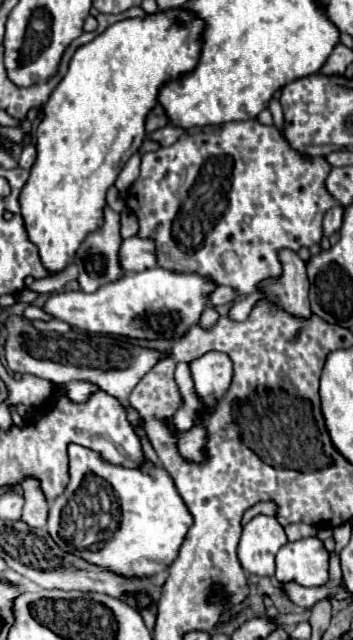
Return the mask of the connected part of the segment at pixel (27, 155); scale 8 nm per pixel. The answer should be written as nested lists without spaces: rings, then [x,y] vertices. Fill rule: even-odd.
[[[27,144],[27,146],[23,146],[23,152],[21,152],[21,156],[19,156],[17,164],[19,164],[21,168],[29,170],[29,168],[33,166],[33,160],[35,160],[35,146],[33,146],[33,144]]]

